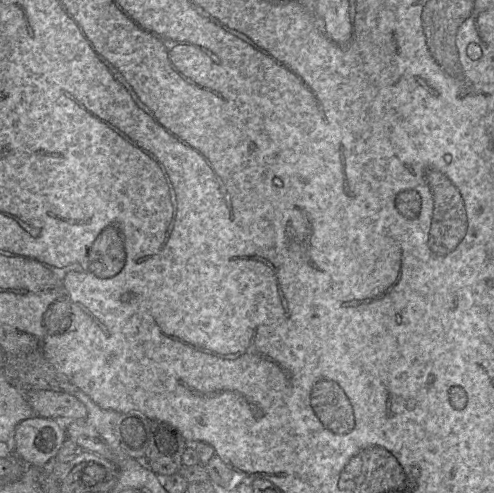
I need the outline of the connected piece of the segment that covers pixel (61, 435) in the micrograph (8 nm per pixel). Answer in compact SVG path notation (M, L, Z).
M33 416L16 426L10 442L12 454L14 453L25 464L42 467L57 455L65 438L65 430L54 419Z

